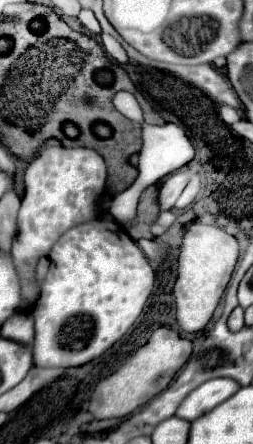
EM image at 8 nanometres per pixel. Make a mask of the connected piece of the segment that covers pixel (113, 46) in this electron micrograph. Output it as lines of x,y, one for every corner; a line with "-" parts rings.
101,35
103,37
103,47
105,47
105,51
109,53
109,57
113,57
117,63
127,63
129,61
129,57
127,57
127,53
125,53
125,49
121,47
121,43
117,41
117,39
113,39
111,35

